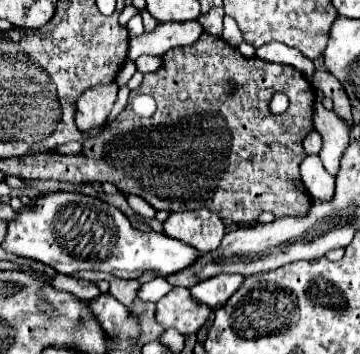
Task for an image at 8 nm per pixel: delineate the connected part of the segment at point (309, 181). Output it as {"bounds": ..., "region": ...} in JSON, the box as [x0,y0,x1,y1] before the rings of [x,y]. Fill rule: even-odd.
{"bounds":[300,156,334,200],"region":[[[306,156],[300,164],[300,176],[310,196],[330,200],[334,194],[334,176],[330,176],[318,156]]]}

